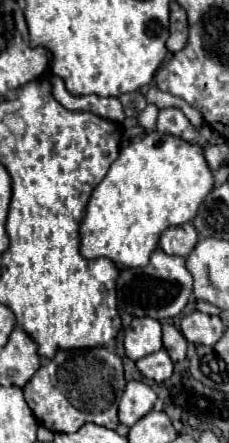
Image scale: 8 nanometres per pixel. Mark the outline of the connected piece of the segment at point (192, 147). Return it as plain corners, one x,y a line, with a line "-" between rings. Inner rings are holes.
157,130
147,132
143,138
133,140
125,146
119,158
111,164
107,176
93,190
85,216
81,220
81,254
89,260
95,258
111,258
119,268
137,268
149,264
149,254
157,248
161,232
171,226
181,226
191,222
205,200
205,196
213,190
213,172
203,156
203,148
199,144
187,142
173,134
161,134

